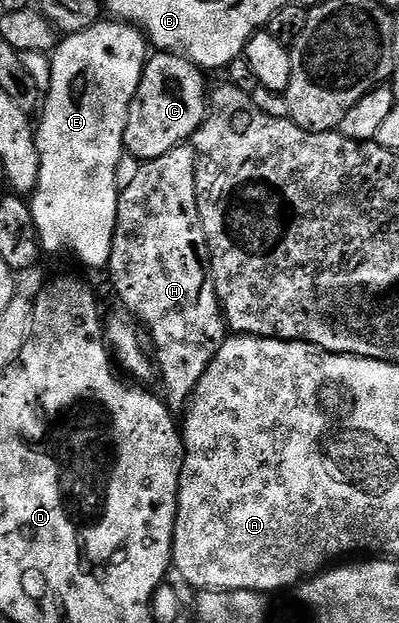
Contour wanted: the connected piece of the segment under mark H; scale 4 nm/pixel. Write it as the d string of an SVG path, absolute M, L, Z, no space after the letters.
M190 144L178 145L157 159L142 162L133 183L121 190L110 273L111 285L115 288L120 303L124 305L120 306L149 334L150 344L154 346L153 361L157 366L157 377L158 380L163 380L161 393L168 409L186 410L191 396L195 394L197 383L201 383L201 375L205 375L209 363L213 363L213 355L221 351L223 342L229 336L211 274L207 236L201 227L197 211L195 150Z

